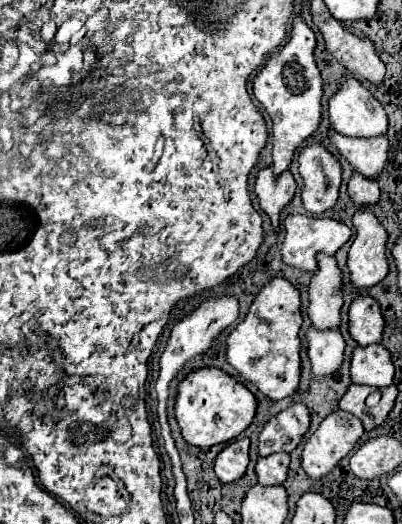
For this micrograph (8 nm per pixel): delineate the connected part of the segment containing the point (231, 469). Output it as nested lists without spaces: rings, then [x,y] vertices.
[[[234,440],[228,444],[214,460],[214,472],[220,482],[234,482],[240,480],[250,462],[250,440]]]

